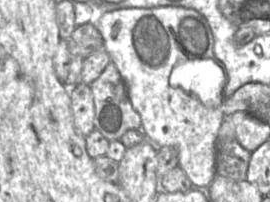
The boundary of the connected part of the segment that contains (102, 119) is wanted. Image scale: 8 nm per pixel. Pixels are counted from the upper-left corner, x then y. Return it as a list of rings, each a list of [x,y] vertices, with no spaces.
[[[111,61],[90,85],[94,101],[94,126],[109,141],[120,140],[130,129],[141,128],[140,115],[133,109],[124,81]]]

